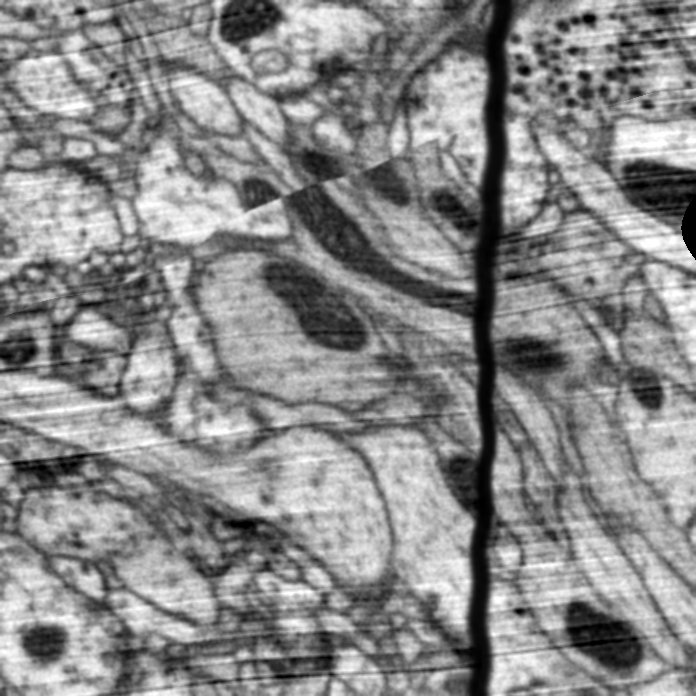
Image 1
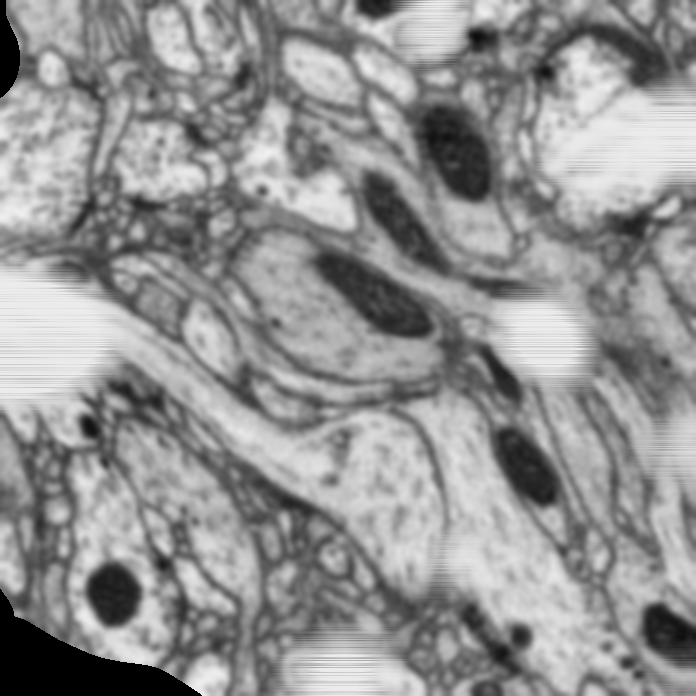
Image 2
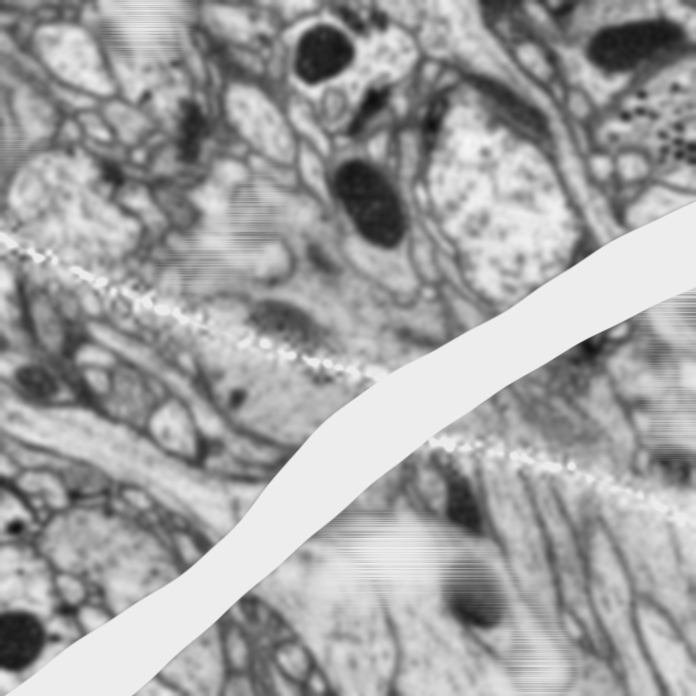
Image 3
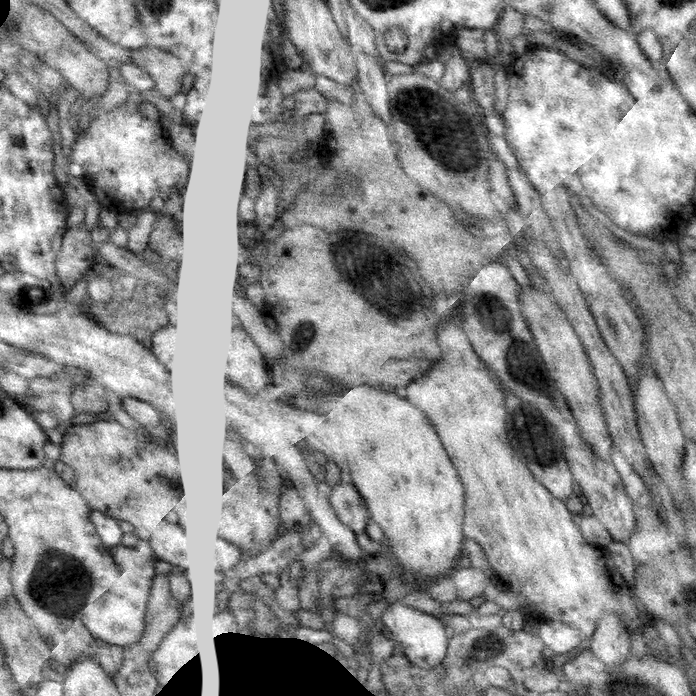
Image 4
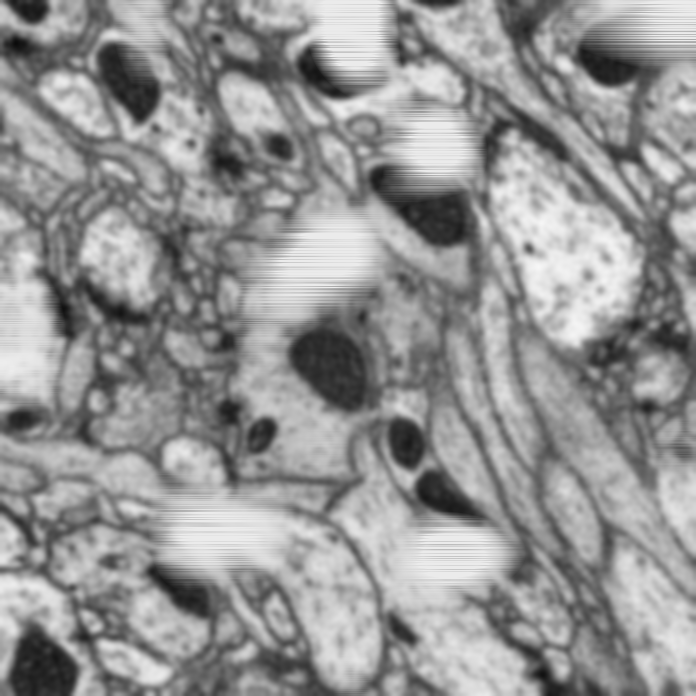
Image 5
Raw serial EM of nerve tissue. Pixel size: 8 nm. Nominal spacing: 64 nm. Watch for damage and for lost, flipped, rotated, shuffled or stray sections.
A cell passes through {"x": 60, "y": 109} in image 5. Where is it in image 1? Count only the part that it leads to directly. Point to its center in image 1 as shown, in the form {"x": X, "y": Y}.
{"x": 45, "y": 79}

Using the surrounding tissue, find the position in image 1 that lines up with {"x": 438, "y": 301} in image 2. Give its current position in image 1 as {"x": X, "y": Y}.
{"x": 367, "y": 302}

